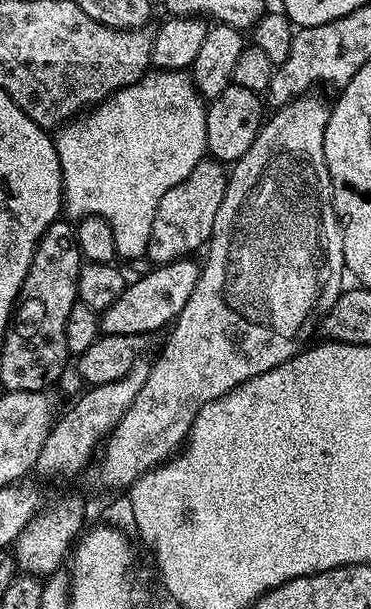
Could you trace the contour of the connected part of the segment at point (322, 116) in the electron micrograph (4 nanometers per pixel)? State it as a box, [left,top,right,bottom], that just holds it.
[97,94,347,490]

